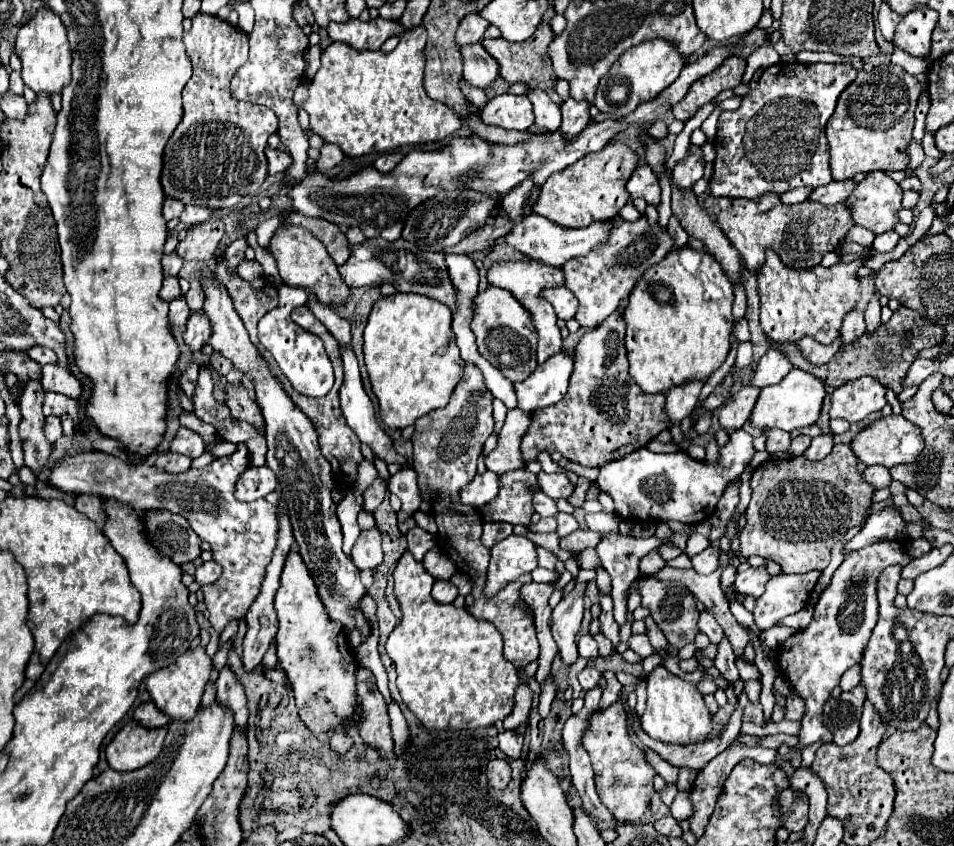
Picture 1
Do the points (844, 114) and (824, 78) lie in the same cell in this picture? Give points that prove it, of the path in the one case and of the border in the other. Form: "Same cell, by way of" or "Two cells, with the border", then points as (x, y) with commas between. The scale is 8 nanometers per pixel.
Two cells, with the border (834, 179), (830, 169), (830, 148), (825, 132), (826, 125), (835, 111), (841, 92), (849, 87), (849, 84), (857, 77), (858, 72)

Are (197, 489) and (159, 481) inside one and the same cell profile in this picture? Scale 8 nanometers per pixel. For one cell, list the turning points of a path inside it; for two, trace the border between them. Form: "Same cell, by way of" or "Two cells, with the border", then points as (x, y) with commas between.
Same cell, by way of (177, 488)

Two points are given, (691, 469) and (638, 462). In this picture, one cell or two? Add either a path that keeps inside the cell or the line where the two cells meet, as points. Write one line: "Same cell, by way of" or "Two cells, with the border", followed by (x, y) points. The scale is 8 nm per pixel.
Same cell, by way of (654, 464)

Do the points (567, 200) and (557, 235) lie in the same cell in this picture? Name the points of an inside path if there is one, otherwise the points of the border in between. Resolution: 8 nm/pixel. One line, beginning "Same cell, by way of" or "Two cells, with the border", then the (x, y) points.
Two cells, with the border (530, 211), (548, 218), (551, 222), (556, 222), (559, 226), (566, 226), (567, 228), (584, 228), (594, 221), (614, 219)

